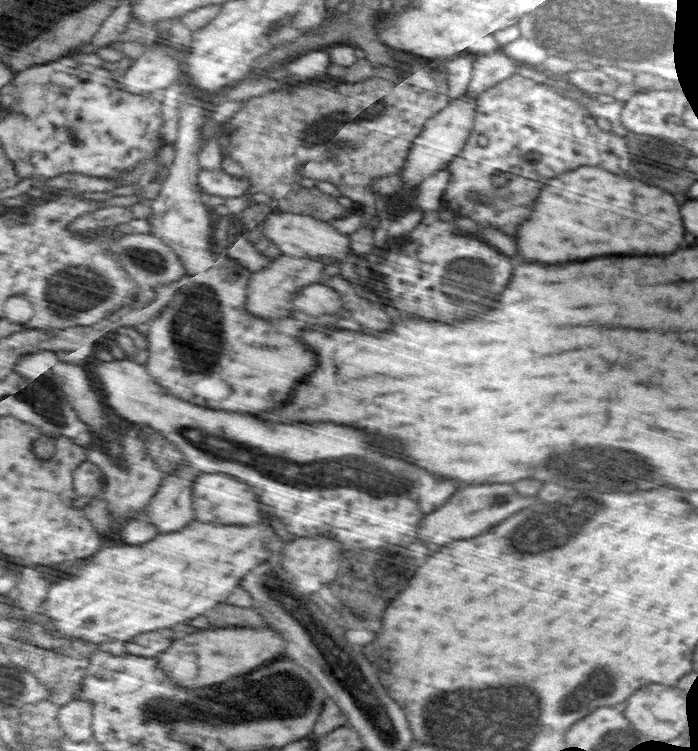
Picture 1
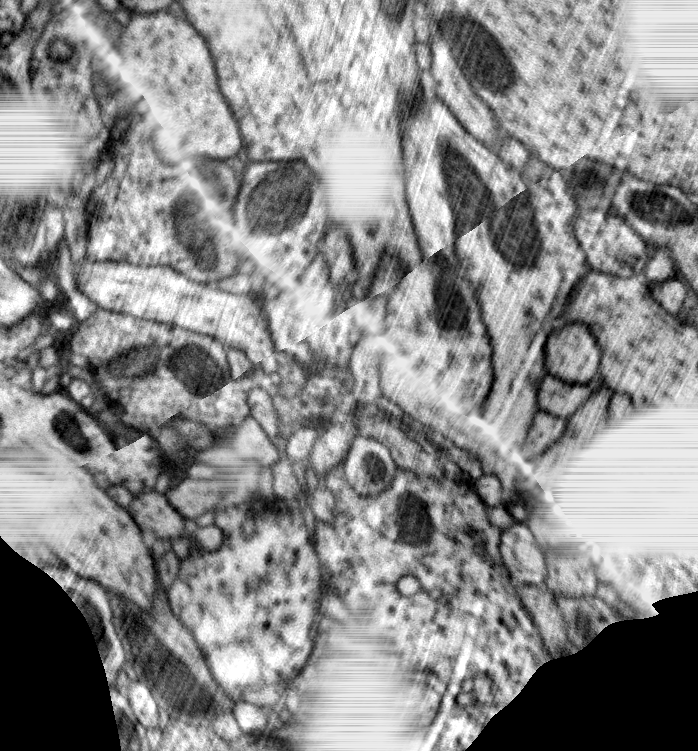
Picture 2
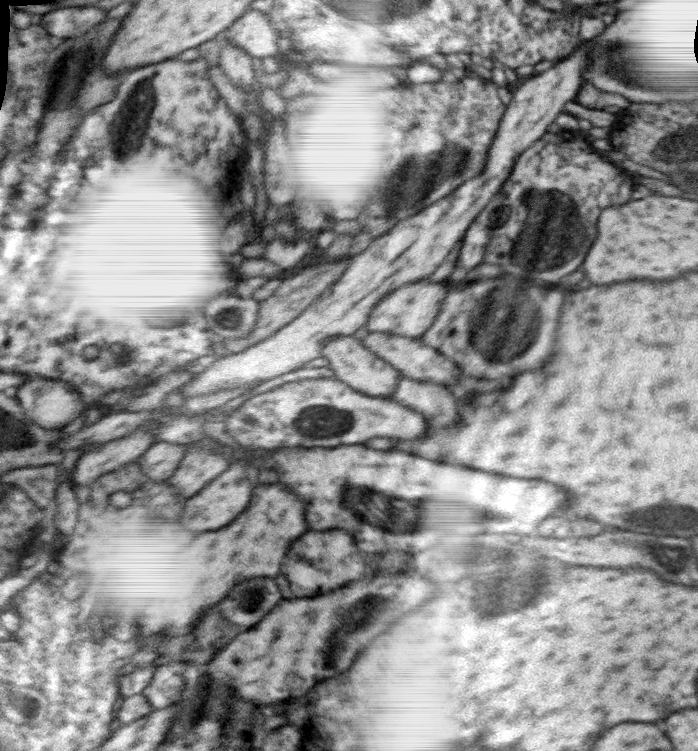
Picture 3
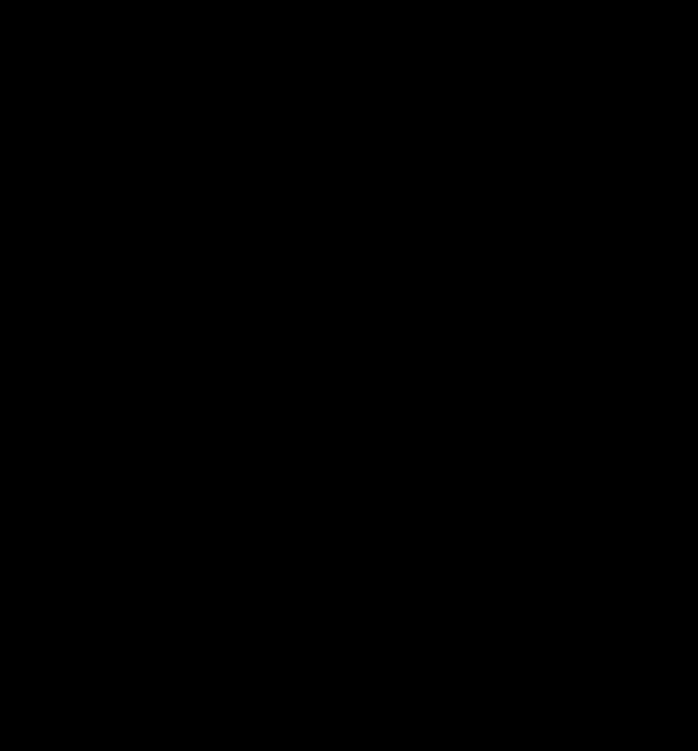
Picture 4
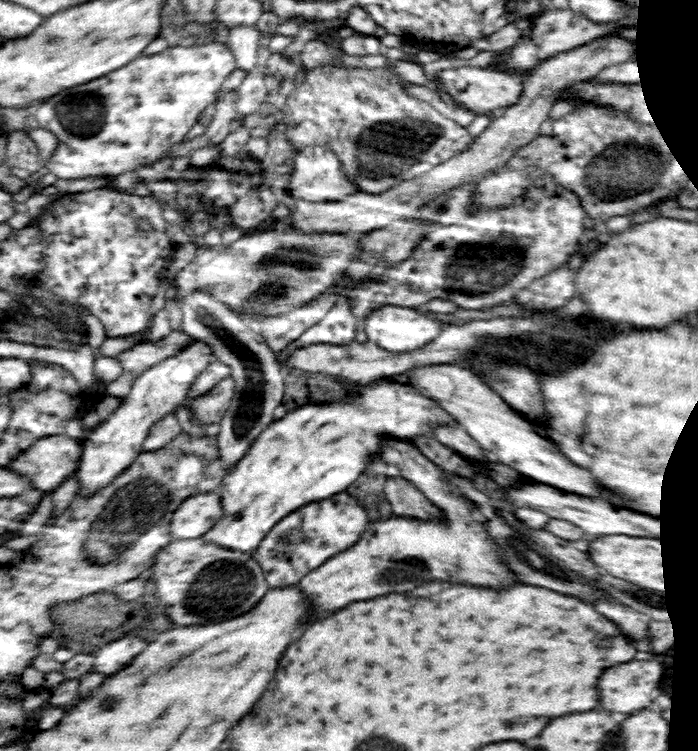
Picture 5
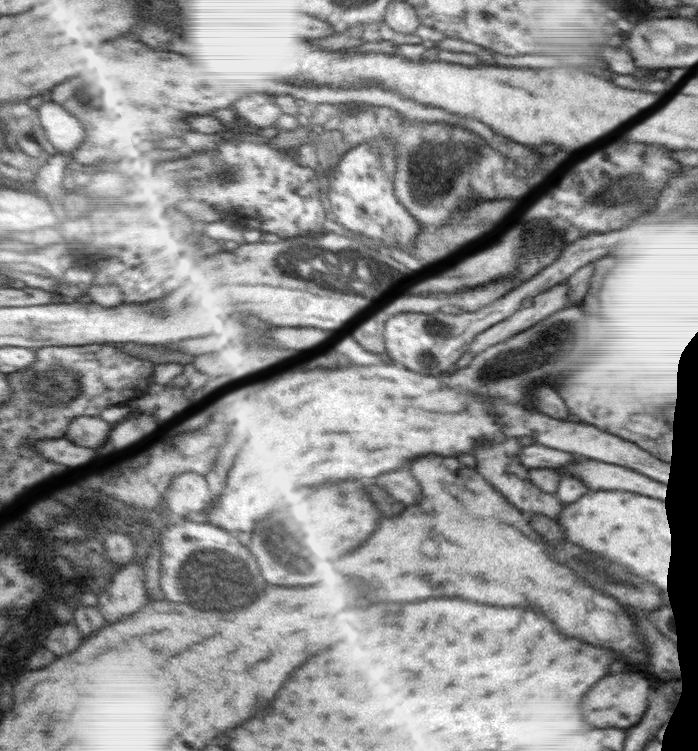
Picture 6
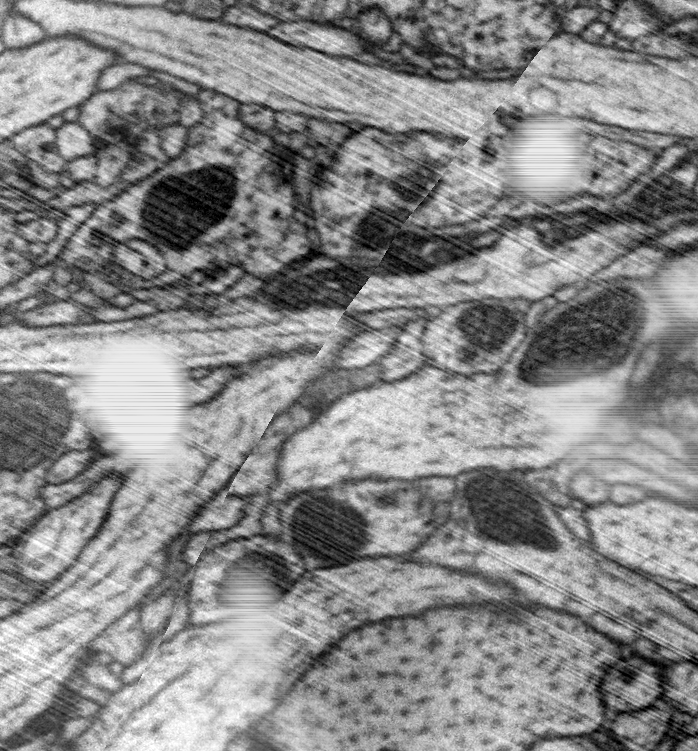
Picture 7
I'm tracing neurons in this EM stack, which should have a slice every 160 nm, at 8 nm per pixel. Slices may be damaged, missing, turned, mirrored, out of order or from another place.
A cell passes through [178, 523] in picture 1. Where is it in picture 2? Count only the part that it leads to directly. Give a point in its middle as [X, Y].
[555, 396]

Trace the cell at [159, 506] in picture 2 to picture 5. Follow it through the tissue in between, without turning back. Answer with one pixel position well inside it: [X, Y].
[239, 10]

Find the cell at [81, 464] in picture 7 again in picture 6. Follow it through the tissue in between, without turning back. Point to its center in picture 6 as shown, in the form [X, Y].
[88, 432]

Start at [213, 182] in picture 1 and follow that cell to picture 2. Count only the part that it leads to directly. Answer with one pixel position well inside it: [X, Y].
[261, 404]

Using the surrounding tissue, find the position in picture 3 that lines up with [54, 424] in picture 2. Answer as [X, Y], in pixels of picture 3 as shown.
[390, 26]

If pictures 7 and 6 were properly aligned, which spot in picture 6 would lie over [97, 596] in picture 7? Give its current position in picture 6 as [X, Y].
[91, 518]

